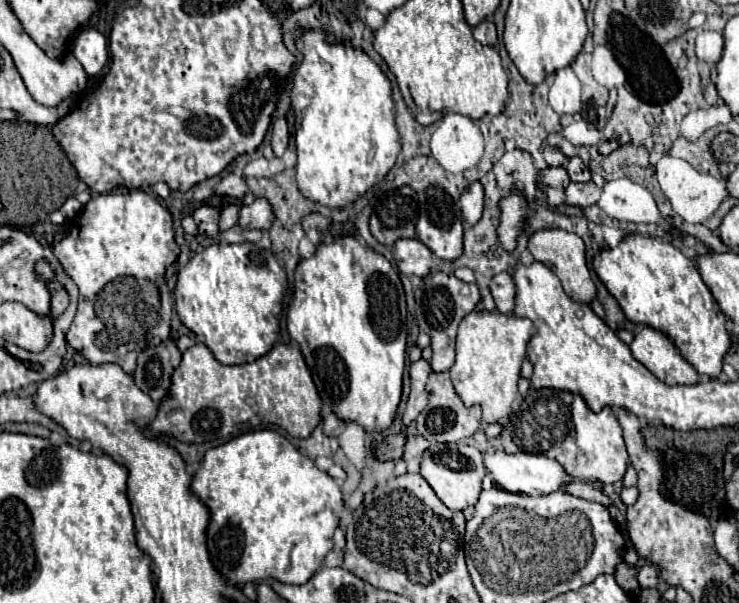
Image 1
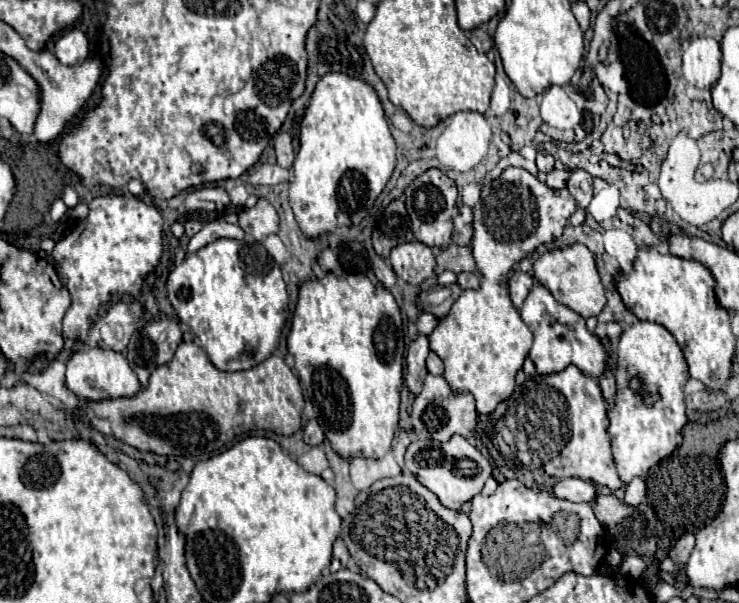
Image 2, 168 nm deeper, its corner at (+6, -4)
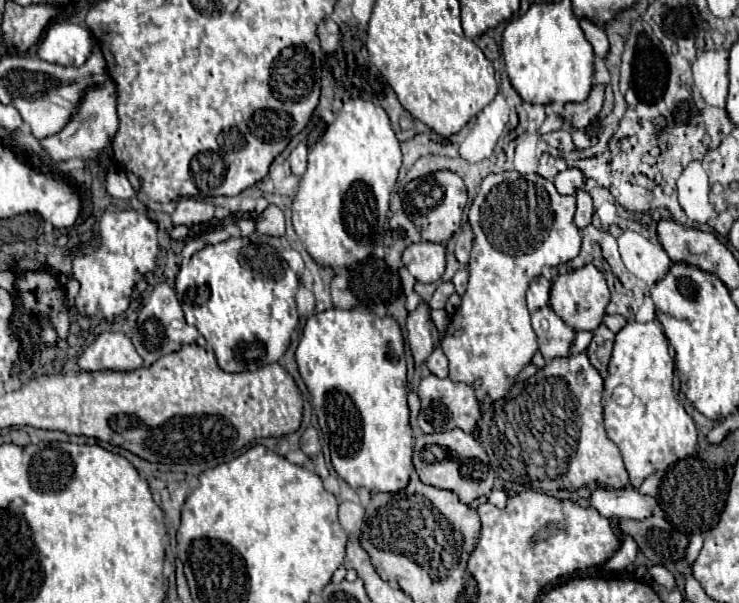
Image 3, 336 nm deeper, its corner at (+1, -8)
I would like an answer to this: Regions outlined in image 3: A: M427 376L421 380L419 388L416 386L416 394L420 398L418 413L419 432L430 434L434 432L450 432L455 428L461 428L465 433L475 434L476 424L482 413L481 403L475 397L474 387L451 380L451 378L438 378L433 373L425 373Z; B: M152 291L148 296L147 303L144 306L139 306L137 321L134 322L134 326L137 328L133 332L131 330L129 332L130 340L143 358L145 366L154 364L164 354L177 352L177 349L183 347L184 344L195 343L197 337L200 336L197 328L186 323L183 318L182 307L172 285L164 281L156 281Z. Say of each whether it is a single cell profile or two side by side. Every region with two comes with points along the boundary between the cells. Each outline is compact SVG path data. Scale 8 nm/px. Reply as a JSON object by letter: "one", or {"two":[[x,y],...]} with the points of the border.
{"A":"one","B":"one"}

